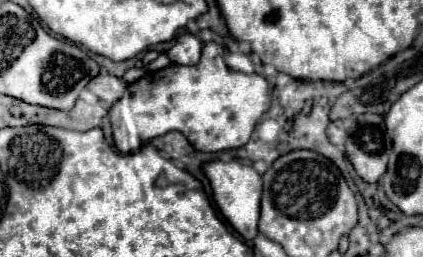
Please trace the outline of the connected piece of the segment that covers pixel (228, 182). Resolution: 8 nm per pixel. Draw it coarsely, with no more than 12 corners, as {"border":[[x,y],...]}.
{"border":[[239,159],[203,173],[230,227],[257,235],[261,175]]}

